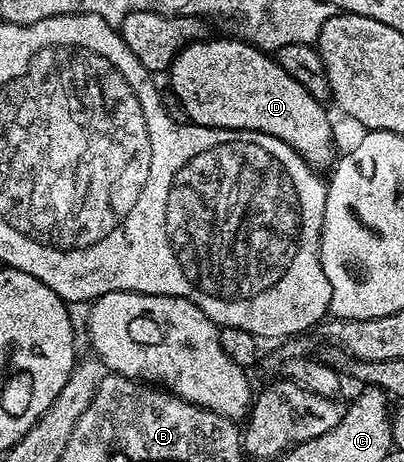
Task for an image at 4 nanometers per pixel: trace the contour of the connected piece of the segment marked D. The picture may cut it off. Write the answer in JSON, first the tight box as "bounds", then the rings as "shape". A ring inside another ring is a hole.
{"bounds":[169,36,337,168],"shape":[[[211,36],[206,40],[191,42],[188,46],[184,46],[171,62],[169,90],[177,96],[183,105],[183,109],[188,113],[190,121],[196,126],[210,126],[221,130],[260,130],[269,136],[277,136],[277,140],[285,140],[285,144],[289,144],[289,148],[297,151],[307,161],[308,166],[320,168],[319,166],[328,165],[327,167],[330,167],[336,161],[337,149],[335,150],[335,142],[331,139],[331,118],[327,115],[326,110],[328,107],[317,101],[313,96],[309,96],[309,92],[305,88],[301,88],[301,84],[297,84],[297,80],[293,80],[289,76],[289,72],[285,72],[285,68],[281,68],[270,53],[260,50],[258,46],[250,41],[247,42],[238,42],[235,38],[214,38],[214,36]]]}

